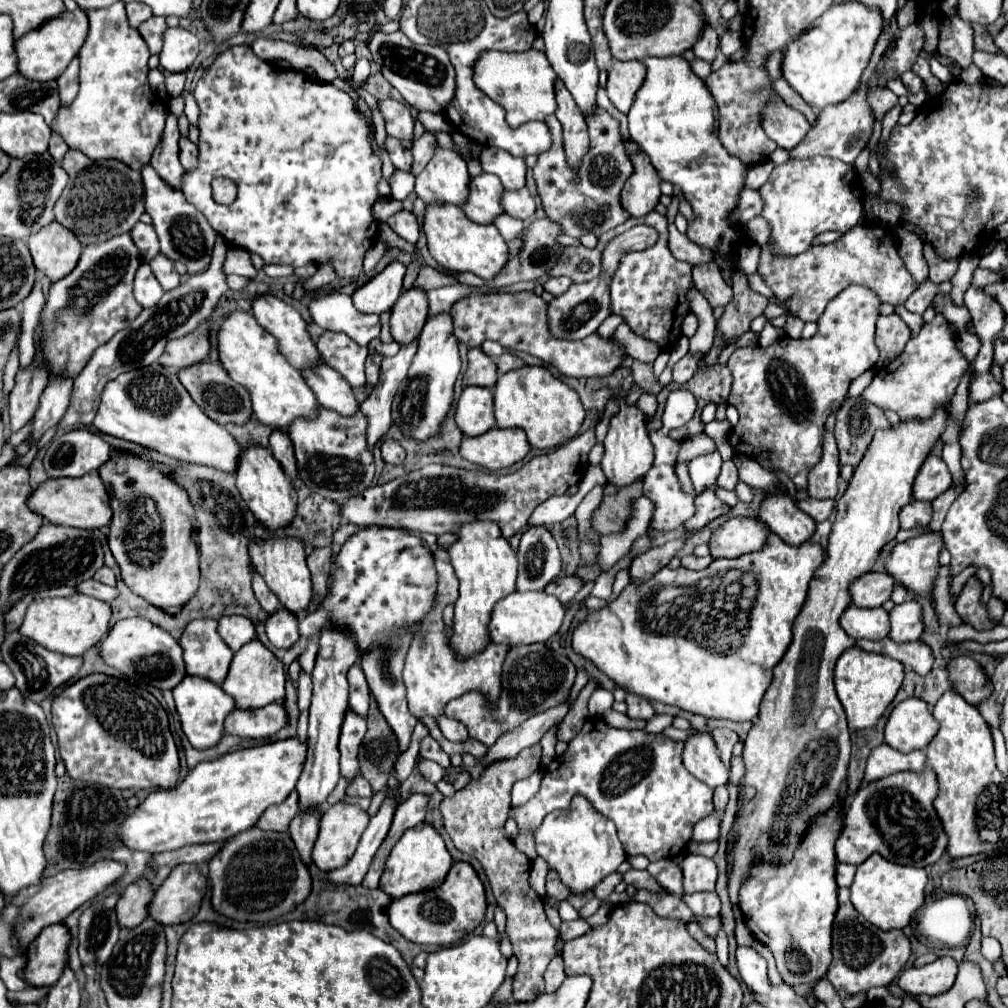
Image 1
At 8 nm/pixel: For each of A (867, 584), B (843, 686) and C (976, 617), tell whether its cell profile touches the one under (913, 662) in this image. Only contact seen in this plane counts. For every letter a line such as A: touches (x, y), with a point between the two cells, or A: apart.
A: apart
B: touches (882, 655)
C: apart

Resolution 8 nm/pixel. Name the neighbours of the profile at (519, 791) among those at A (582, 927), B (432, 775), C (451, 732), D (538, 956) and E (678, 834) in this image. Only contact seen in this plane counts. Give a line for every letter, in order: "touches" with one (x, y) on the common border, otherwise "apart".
A: apart
B: apart
C: apart
D: touches (518, 781)
E: touches (534, 795)

